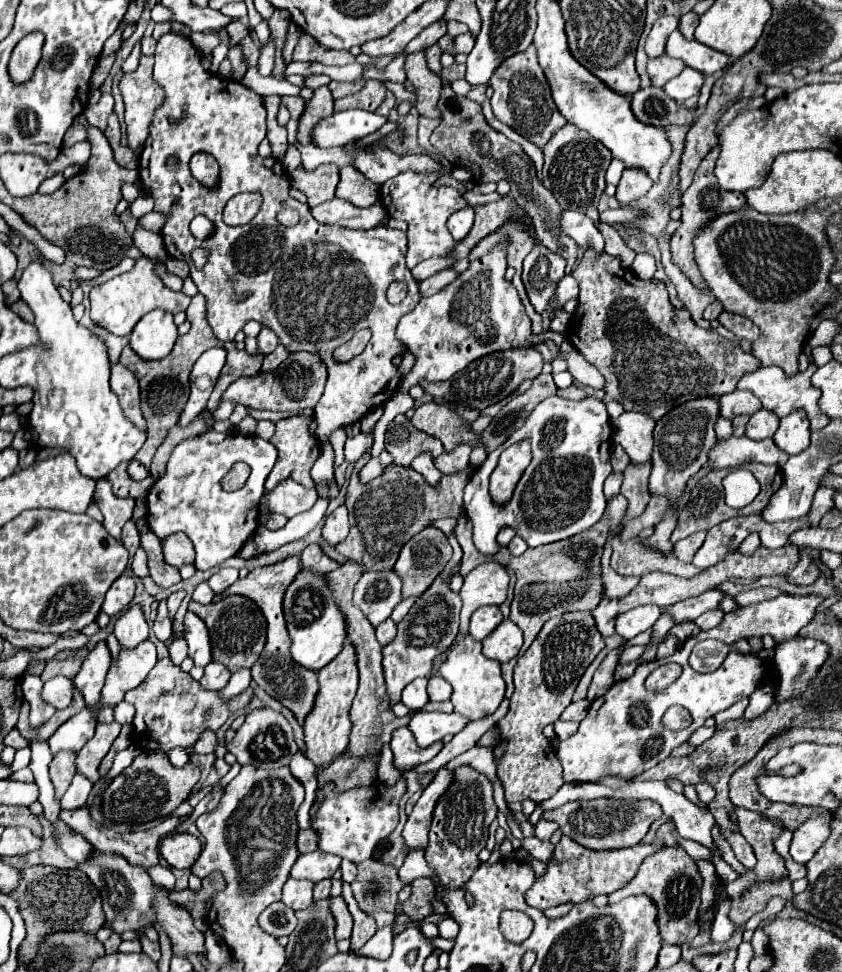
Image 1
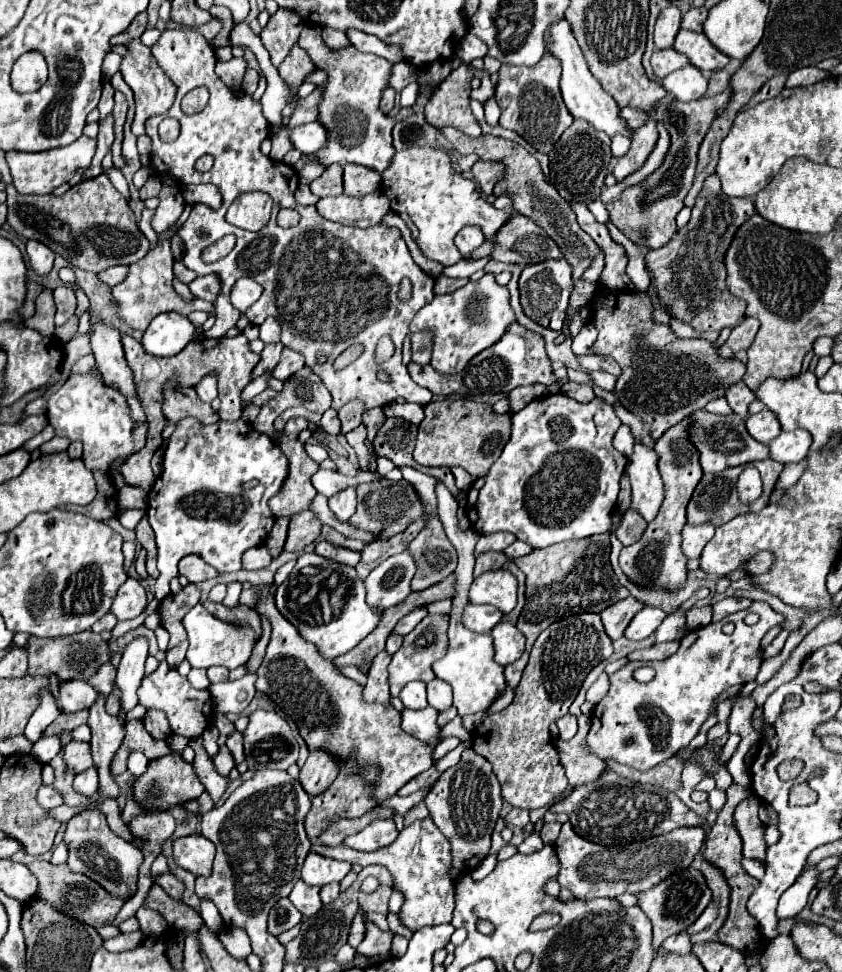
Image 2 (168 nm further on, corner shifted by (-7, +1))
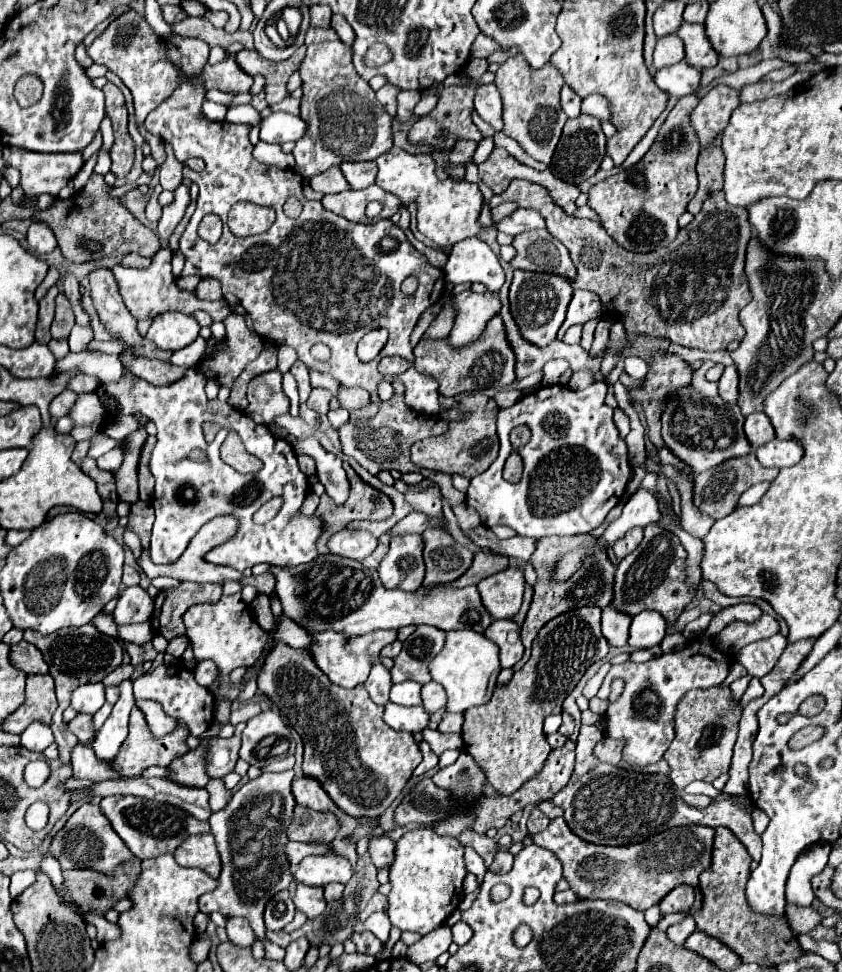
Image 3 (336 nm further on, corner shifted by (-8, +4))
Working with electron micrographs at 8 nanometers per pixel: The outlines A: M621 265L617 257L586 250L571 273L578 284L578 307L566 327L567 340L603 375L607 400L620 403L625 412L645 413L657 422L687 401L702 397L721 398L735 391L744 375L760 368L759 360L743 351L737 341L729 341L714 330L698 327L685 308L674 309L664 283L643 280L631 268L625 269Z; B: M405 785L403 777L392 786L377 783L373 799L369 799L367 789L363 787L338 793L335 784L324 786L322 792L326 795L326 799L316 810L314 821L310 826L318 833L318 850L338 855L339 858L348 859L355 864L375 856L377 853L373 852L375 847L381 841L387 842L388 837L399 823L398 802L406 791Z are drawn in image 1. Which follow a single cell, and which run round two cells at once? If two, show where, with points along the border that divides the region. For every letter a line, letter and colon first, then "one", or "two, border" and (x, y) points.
A: one
B: one

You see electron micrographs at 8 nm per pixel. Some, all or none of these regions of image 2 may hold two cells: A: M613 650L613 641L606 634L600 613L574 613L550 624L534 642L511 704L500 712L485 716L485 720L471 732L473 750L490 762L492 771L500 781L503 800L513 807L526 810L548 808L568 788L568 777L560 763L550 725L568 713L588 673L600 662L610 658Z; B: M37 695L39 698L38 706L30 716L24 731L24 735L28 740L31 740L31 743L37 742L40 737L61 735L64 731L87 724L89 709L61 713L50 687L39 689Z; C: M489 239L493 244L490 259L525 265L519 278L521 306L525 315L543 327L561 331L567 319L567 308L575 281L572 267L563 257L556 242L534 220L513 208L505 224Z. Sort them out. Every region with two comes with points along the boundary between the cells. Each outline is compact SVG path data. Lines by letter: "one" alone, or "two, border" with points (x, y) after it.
A: one
B: two, border (61, 713), (43, 730), (43, 735)
C: two, border (562, 257), (543, 259), (525, 265)

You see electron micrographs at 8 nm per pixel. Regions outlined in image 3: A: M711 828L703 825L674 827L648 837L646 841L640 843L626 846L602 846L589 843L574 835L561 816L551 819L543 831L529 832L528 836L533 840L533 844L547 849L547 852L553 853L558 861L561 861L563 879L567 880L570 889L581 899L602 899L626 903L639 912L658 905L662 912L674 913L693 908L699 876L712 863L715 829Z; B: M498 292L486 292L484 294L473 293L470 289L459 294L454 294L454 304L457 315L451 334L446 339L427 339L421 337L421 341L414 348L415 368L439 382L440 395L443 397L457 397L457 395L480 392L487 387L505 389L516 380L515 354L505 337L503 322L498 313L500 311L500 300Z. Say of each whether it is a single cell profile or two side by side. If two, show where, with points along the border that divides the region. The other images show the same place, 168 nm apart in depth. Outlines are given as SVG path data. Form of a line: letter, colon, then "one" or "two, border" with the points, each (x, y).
A: two, border (695, 888), (689, 884), (681, 884), (674, 888), (658, 905)
B: two, border (497, 314), (485, 324), (484, 329), (476, 339), (464, 345), (455, 346), (448, 338)

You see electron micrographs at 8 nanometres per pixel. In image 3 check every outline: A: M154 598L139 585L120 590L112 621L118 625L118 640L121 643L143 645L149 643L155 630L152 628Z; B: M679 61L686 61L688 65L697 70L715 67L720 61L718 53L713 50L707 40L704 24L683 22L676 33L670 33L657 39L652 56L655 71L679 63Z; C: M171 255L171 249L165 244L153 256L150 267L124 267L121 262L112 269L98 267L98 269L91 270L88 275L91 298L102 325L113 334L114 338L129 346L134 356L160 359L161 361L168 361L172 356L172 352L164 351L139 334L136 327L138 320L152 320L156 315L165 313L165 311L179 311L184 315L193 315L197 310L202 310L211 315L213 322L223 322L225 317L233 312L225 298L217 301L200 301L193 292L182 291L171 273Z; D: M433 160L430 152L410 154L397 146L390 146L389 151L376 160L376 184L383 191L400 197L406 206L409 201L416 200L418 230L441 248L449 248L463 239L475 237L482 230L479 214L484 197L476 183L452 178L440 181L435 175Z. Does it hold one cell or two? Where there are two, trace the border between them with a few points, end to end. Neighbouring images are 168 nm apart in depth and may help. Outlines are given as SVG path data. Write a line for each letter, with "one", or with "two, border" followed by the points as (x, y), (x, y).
A: two, border (150, 621), (134, 623), (118, 626)
B: two, border (676, 32), (683, 44), (684, 60)
C: two, border (112, 269), (126, 308), (138, 319)
D: one

